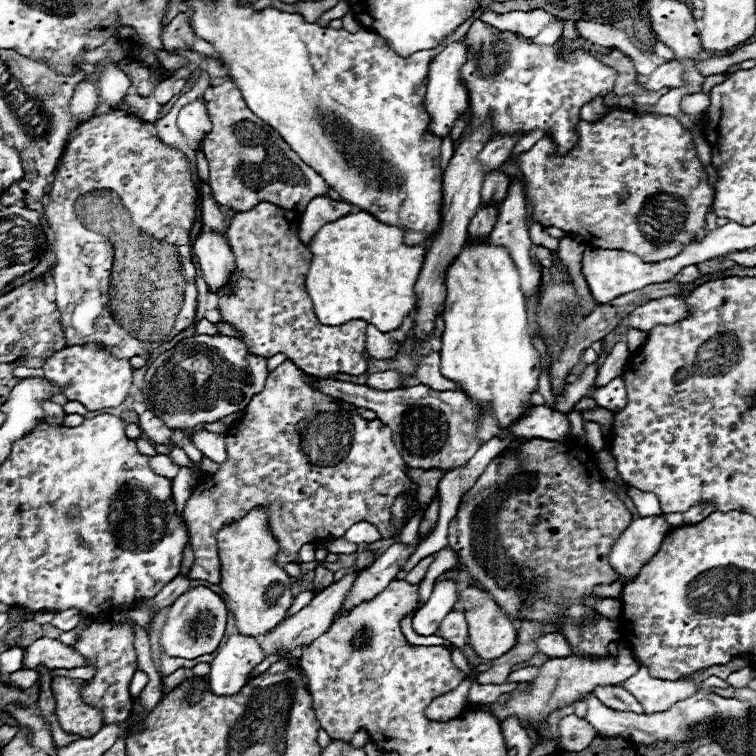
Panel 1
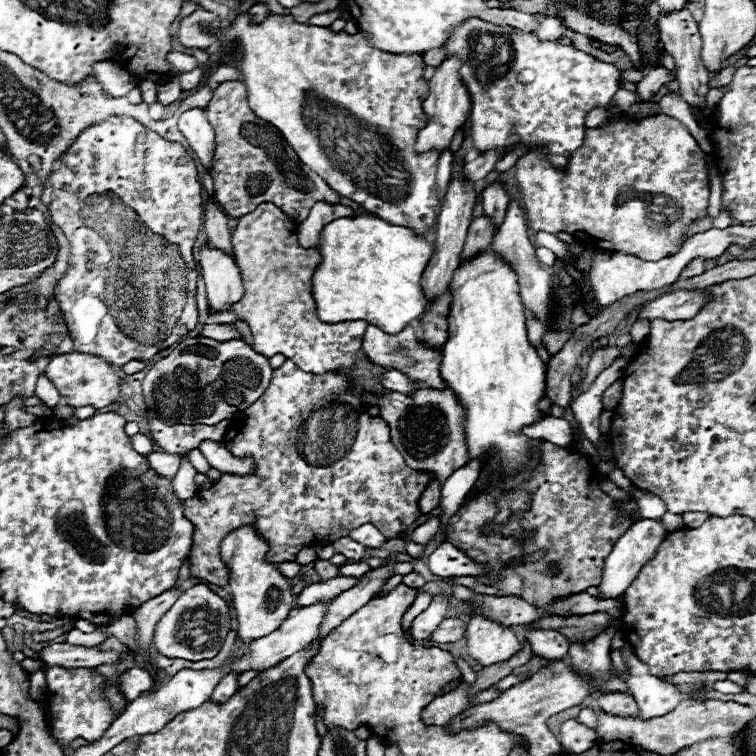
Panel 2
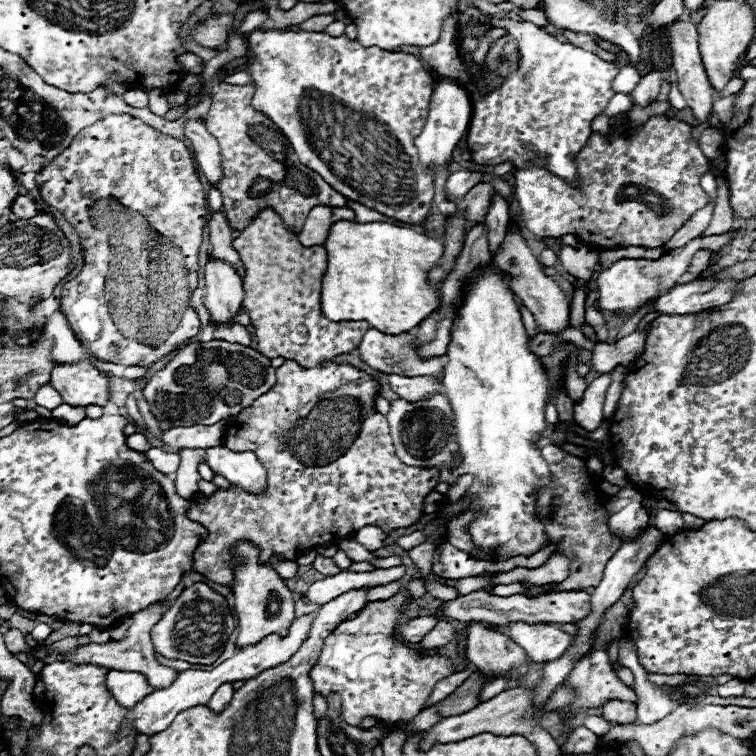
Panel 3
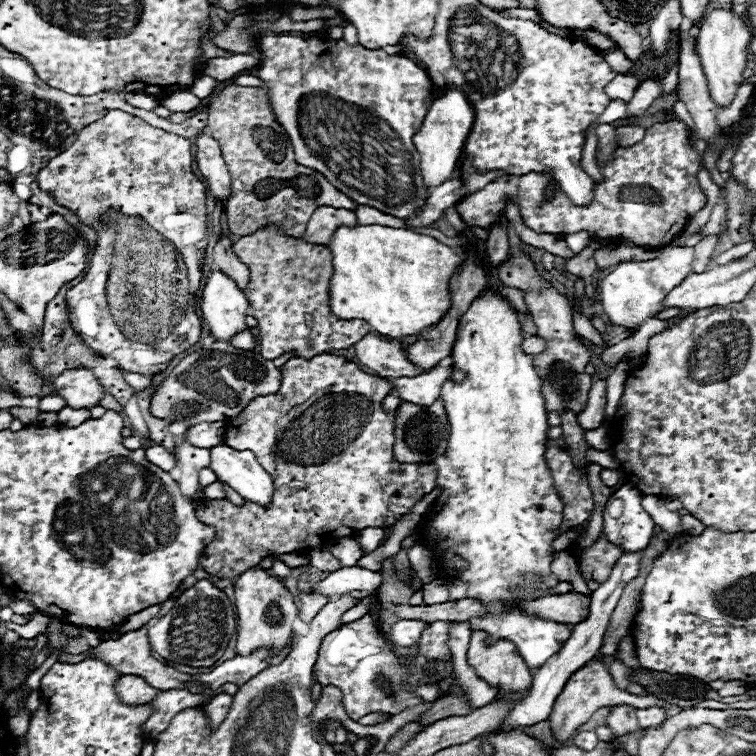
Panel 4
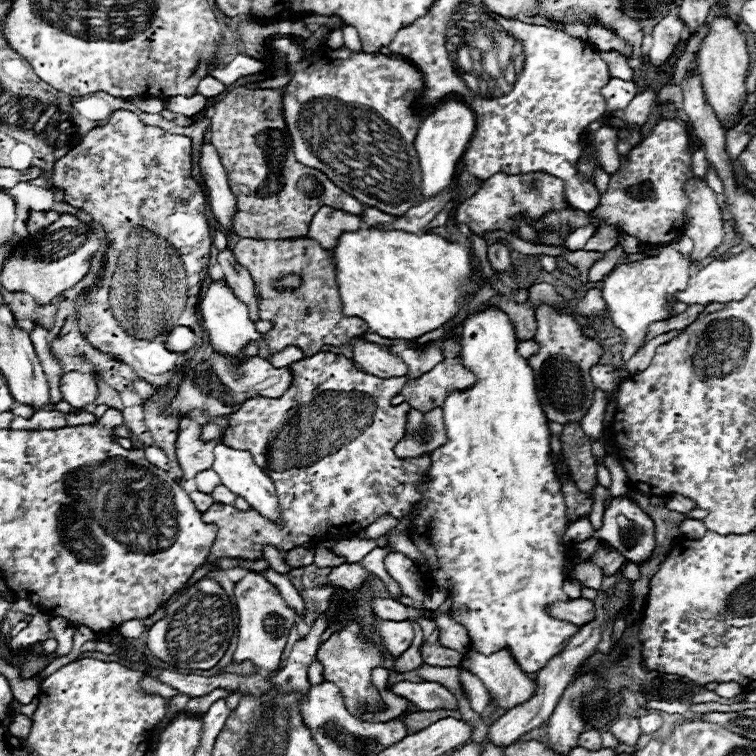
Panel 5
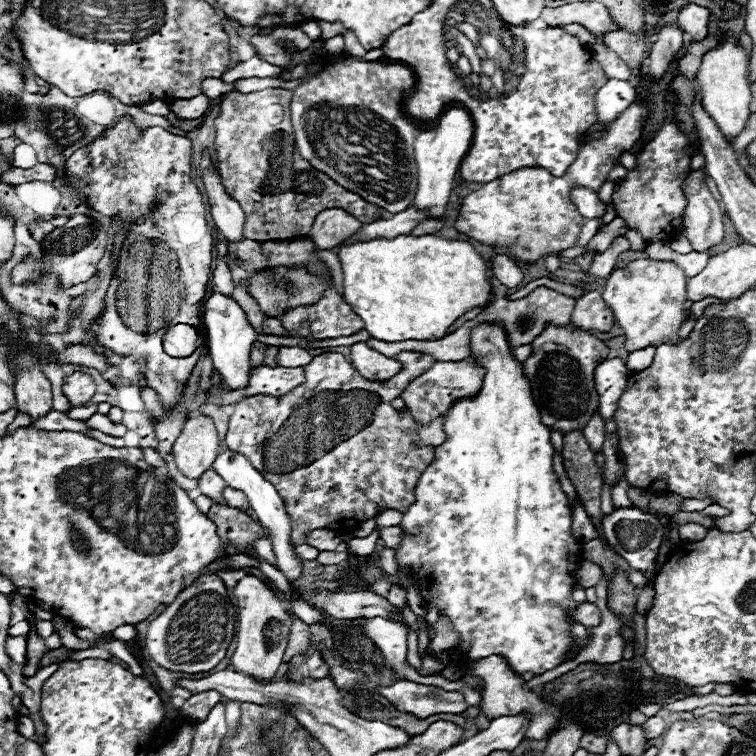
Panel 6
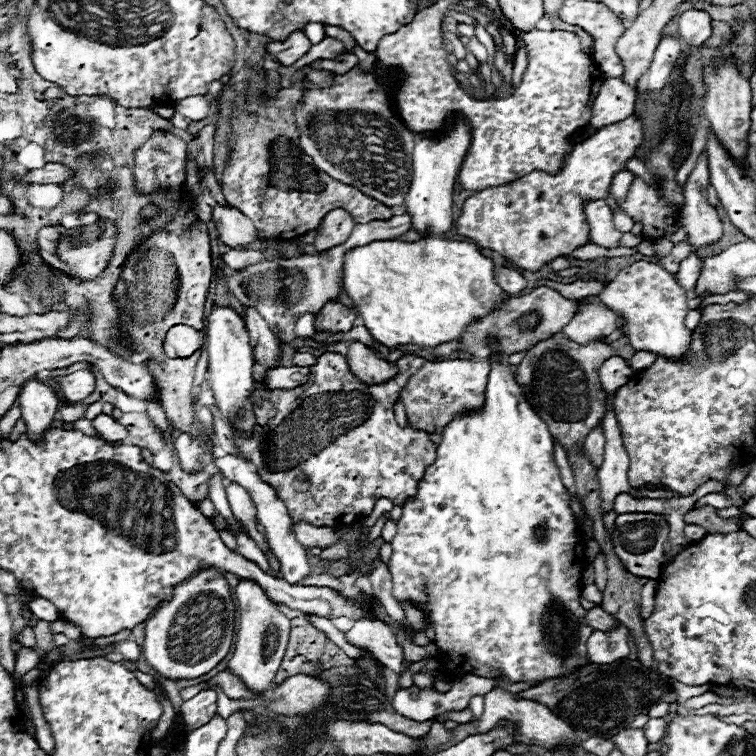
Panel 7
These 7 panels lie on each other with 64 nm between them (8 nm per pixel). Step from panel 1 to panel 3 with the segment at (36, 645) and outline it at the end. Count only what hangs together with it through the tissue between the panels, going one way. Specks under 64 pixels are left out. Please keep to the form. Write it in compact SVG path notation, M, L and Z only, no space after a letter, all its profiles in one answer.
M162 600L162 602L156 602L156 604L150 604L148 608L142 608L138 612L132 614L132 620L134 624L130 626L128 634L124 640L120 642L106 642L106 644L88 644L88 646L80 646L78 650L74 652L62 652L64 654L64 662L72 662L72 664L96 664L96 666L106 666L106 668L114 668L114 670L134 670L134 672L142 672L146 674L148 682L154 686L154 688L164 688L164 686L170 686L172 680L176 678L176 670L172 668L166 668L166 666L160 666L154 658L154 648L152 648L152 638L150 638L150 630L154 628L154 624L158 622L158 618L162 618L162 614L170 608L172 604Z

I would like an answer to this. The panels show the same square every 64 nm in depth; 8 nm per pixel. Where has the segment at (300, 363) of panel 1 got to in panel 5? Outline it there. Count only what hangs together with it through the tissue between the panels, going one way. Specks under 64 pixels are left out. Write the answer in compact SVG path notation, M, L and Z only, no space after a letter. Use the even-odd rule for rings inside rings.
M240 238L232 252L236 260L250 270L250 276L256 282L258 318L272 322L272 330L264 334L270 356L286 346L298 346L306 356L314 356L324 346L348 346L352 340L368 332L366 322L356 316L348 318L342 314L332 252L324 250L316 240ZM286 274L298 274L302 278L302 286L292 292L278 292L272 288L272 282L284 278Z

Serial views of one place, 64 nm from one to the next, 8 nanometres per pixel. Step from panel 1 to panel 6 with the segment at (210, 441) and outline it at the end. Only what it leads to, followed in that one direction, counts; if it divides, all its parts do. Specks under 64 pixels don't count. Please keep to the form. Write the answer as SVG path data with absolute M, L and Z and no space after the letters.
M228 448L226 450L220 450L212 466L222 476L222 480L226 482L226 486L230 486L234 490L242 490L246 494L248 504L254 510L254 516L262 522L262 526L266 526L270 530L270 540L272 540L272 546L274 546L274 552L276 552L276 558L278 558L278 568L284 572L284 576L290 582L296 580L300 576L300 572L302 572L302 562L296 558L294 546L290 544L290 520L288 520L284 502L278 496L276 488L250 464L250 460L246 456L238 454L234 450L228 450Z

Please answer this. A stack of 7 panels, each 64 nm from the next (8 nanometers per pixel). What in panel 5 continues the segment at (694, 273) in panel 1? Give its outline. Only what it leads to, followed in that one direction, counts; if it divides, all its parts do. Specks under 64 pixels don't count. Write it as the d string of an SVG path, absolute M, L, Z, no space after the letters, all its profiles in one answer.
M692 178L686 182L686 192L690 196L690 206L684 234L694 240L694 250L690 254L692 260L702 262L722 242L722 214L716 194L706 186L706 182Z

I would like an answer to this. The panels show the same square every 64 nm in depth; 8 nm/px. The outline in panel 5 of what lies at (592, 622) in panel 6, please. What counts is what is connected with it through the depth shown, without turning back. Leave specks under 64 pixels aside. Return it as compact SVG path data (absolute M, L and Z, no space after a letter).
M570 598L568 602L552 602L546 606L548 614L554 614L554 618L562 618L566 622L574 622L576 626L582 626L594 618L594 604L586 598Z

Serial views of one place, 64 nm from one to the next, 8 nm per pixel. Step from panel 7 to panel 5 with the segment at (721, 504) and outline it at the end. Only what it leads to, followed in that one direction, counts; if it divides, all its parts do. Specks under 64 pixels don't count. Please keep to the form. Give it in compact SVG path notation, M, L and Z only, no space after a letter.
M674 494L674 496L670 496L670 500L666 502L666 508L668 508L668 510L676 510L676 512L688 512L688 510L692 510L692 508L696 508L696 506L694 506L694 502L690 502L688 498L678 498L678 494Z

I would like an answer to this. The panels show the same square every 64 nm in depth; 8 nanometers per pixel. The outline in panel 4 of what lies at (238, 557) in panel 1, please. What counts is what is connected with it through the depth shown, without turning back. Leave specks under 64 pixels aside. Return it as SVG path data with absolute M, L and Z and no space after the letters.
M254 566L242 572L234 580L234 594L236 594L236 616L238 616L236 654L246 656L256 648L266 648L266 646L274 646L282 650L292 636L292 624L298 616L296 614L298 608L294 604L294 596L280 582L280 578L270 574L270 570Z

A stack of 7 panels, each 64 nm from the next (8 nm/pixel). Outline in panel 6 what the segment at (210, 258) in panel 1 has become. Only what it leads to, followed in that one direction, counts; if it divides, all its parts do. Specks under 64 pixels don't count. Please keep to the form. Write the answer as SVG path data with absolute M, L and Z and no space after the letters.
M212 292L212 296L206 300L204 304L204 328L206 328L206 336L208 336L208 350L212 354L212 362L214 368L218 368L218 372L222 374L222 378L226 380L226 384L230 388L244 388L248 384L248 370L250 370L250 346L252 342L267 343L271 346L298 346L306 350L310 348L327 348L335 346L351 346L356 342L365 342L372 336L364 329L360 332L348 337L340 337L336 339L328 339L318 341L306 342L298 338L282 337L272 334L258 334L250 322L246 320L244 310L240 308L240 304L230 298L224 296L220 292Z

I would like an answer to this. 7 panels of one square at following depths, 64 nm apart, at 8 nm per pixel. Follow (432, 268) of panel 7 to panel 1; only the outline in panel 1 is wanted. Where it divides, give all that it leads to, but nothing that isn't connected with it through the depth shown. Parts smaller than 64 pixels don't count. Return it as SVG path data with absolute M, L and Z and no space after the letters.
M366 210L350 212L316 232L306 244L312 252L306 290L322 324L340 326L350 320L366 320L382 332L402 324L402 318L416 308L414 284L426 254L424 246L404 246L402 236L404 230L380 222Z

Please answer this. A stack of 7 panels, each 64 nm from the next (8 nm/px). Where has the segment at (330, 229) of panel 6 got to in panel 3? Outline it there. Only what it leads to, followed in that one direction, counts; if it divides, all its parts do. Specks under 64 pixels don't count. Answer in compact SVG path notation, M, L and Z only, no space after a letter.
M314 206L302 226L298 240L302 246L316 246L322 244L328 236L330 224L336 220L354 220L354 212L350 208L330 208L330 206Z

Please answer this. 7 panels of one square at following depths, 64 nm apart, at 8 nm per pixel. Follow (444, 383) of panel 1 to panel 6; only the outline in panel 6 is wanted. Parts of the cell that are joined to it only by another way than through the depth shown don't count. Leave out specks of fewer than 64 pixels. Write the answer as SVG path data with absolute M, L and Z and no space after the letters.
M364 342L352 344L350 362L368 380L388 380L402 370L402 364L398 360L380 354Z

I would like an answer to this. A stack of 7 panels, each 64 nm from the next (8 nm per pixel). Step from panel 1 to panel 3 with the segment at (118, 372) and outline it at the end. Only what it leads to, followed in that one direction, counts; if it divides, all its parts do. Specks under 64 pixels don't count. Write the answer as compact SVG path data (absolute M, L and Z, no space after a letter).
M90 362L56 364L50 372L52 386L70 406L106 406L110 402L110 380Z

